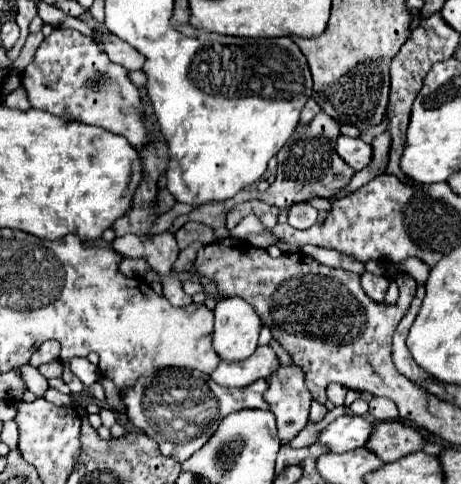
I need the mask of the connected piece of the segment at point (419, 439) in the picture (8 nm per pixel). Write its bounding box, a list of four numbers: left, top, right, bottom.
[367,421,427,463]

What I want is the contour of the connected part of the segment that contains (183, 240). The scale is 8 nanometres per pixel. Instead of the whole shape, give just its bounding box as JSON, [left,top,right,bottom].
[177,223,215,249]

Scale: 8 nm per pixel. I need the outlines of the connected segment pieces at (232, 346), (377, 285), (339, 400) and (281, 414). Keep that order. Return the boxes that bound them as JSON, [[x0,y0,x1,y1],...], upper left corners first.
[[213,297,261,361],[361,271,389,303],[327,385,347,405],[263,363,311,443]]

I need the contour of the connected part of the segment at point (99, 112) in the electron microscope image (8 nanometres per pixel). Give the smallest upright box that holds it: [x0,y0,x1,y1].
[21,29,149,149]

